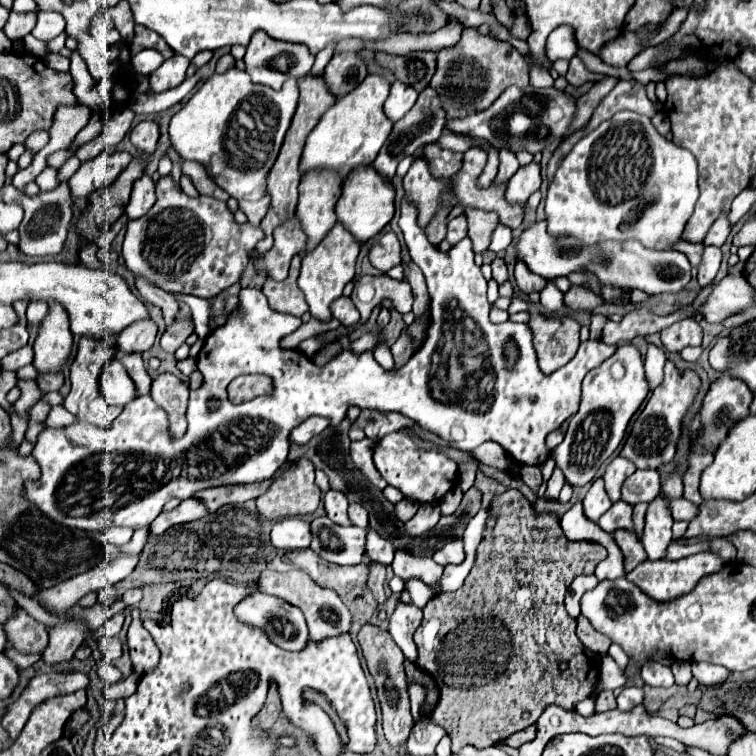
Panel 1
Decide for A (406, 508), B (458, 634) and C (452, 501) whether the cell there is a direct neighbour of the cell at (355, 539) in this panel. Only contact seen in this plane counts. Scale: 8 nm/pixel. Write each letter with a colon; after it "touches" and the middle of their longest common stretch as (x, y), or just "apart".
A: apart
B: apart
C: apart

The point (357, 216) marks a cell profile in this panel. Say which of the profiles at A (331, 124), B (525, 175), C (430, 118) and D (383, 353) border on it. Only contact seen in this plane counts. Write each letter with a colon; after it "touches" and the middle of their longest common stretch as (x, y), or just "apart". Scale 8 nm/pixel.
A: touches (355, 167)
B: apart
C: touches (379, 173)
D: apart

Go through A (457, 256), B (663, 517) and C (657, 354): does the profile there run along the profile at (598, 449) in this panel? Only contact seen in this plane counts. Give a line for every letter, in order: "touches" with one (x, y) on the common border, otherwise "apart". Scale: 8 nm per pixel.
A: touches (582, 382)
B: apart
C: touches (645, 376)

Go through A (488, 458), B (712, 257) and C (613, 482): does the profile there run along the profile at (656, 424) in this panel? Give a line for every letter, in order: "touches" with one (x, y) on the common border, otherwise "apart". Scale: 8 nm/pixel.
A: apart
B: apart
C: touches (629, 460)

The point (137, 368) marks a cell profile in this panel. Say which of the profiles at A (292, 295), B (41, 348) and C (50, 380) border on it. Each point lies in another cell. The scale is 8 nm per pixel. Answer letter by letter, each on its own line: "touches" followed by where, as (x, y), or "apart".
A: apart
B: apart
C: apart

